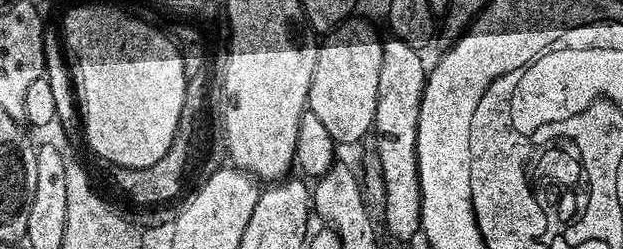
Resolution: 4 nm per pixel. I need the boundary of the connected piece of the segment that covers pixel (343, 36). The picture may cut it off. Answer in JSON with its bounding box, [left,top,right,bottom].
[307,18,384,144]

